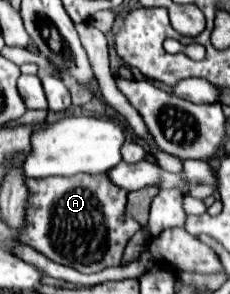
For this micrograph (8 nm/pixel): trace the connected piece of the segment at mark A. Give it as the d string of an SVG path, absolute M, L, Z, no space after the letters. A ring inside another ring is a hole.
M107 173L27 179L27 187L27 229L21 241L41 251L47 259L69 265L79 273L97 273L105 267L119 265L127 241L141 229L135 219L123 217L127 191L109 183Z

